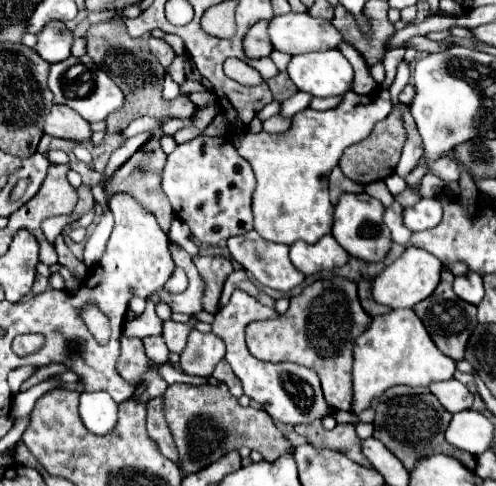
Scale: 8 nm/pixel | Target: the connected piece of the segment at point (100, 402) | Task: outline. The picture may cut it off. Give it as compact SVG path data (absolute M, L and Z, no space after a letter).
M82 392L78 412L92 434L104 436L116 426L118 404L106 392Z

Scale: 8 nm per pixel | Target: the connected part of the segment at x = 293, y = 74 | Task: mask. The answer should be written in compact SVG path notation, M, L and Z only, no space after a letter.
M338 50L292 56L288 74L298 90L320 98L346 94L354 78L350 62Z

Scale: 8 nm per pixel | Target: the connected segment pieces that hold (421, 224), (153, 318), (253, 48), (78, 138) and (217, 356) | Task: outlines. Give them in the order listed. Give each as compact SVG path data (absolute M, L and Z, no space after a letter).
M422 198L414 206L404 208L404 222L408 230L420 232L438 226L442 220L442 206L436 198Z
M148 302L144 314L132 322L126 322L126 336L138 336L138 338L146 338L146 336L160 336L162 334L162 320L156 316L154 312L154 304Z
M260 20L244 36L244 54L250 60L258 60L270 56L270 52L272 52L272 44L268 40L268 22Z
M54 104L50 108L50 114L46 116L44 122L44 134L54 138L74 140L74 142L82 142L92 136L90 126L84 122L84 118L76 110L70 110L68 106L60 106L60 104Z
M192 330L188 336L188 344L180 354L180 366L186 374L208 378L214 372L214 366L224 358L224 342L212 332L202 334Z

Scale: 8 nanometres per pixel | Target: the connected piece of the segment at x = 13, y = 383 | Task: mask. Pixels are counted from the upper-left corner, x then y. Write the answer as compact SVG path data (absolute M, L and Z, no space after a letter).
M24 366L24 368L16 368L10 376L8 376L8 382L10 382L10 388L12 388L12 392L18 392L18 388L20 388L20 384L24 382L24 380L28 380L34 372L36 372L38 368L36 366Z

